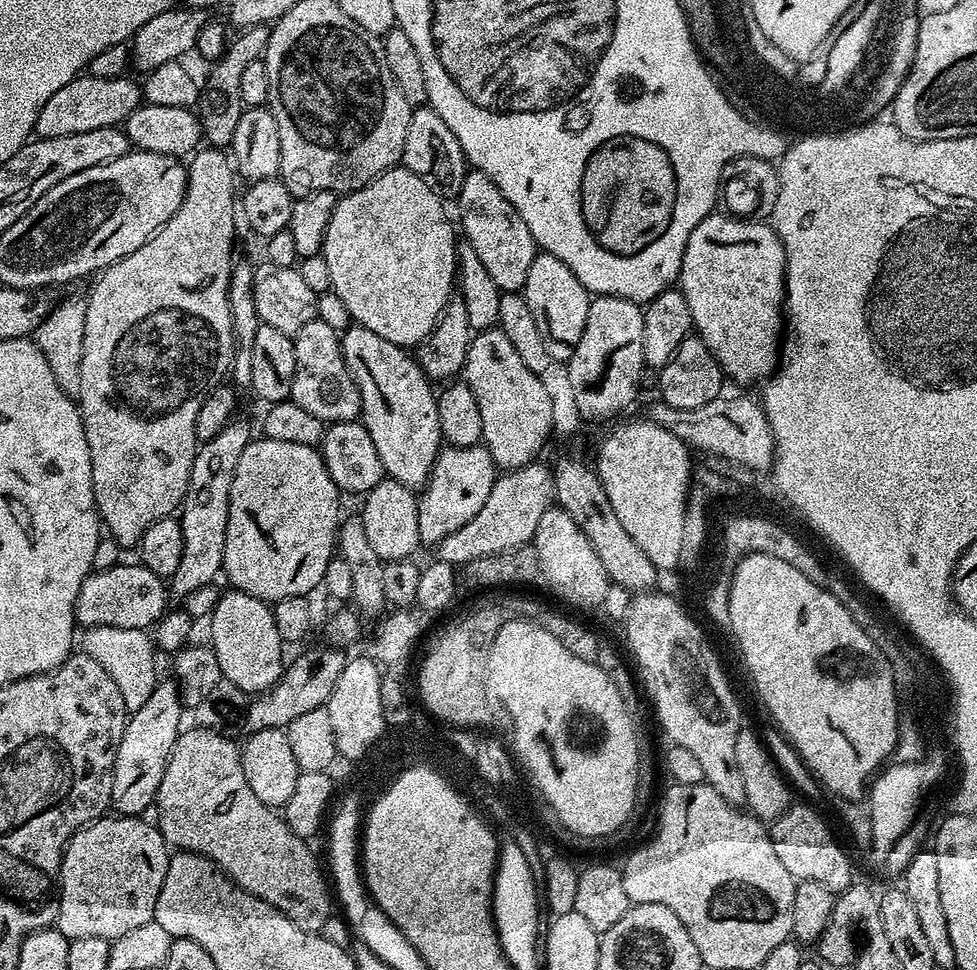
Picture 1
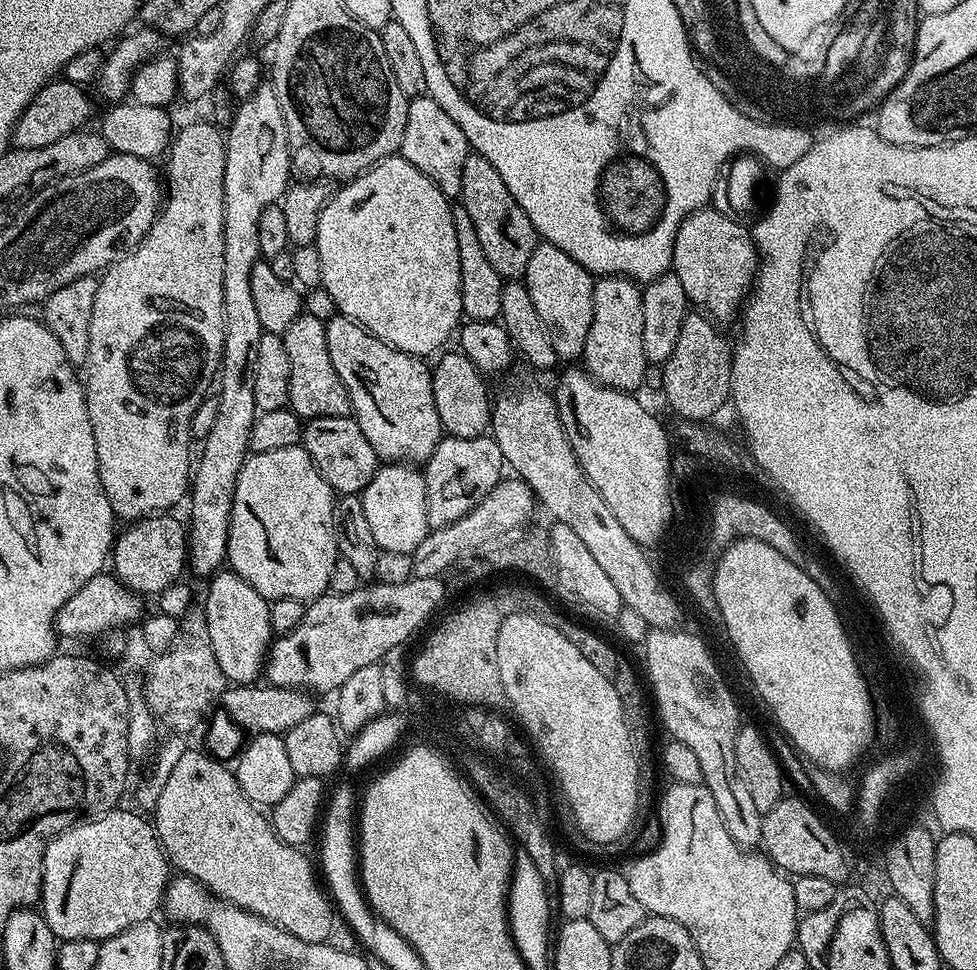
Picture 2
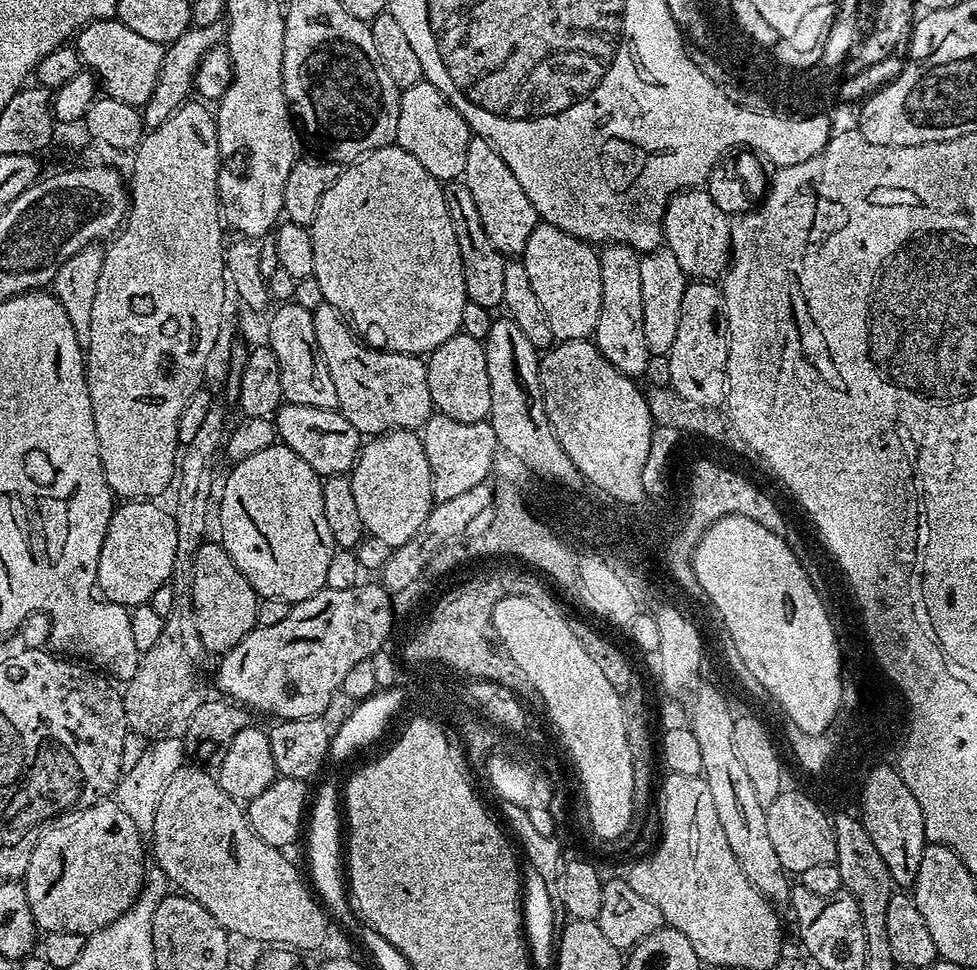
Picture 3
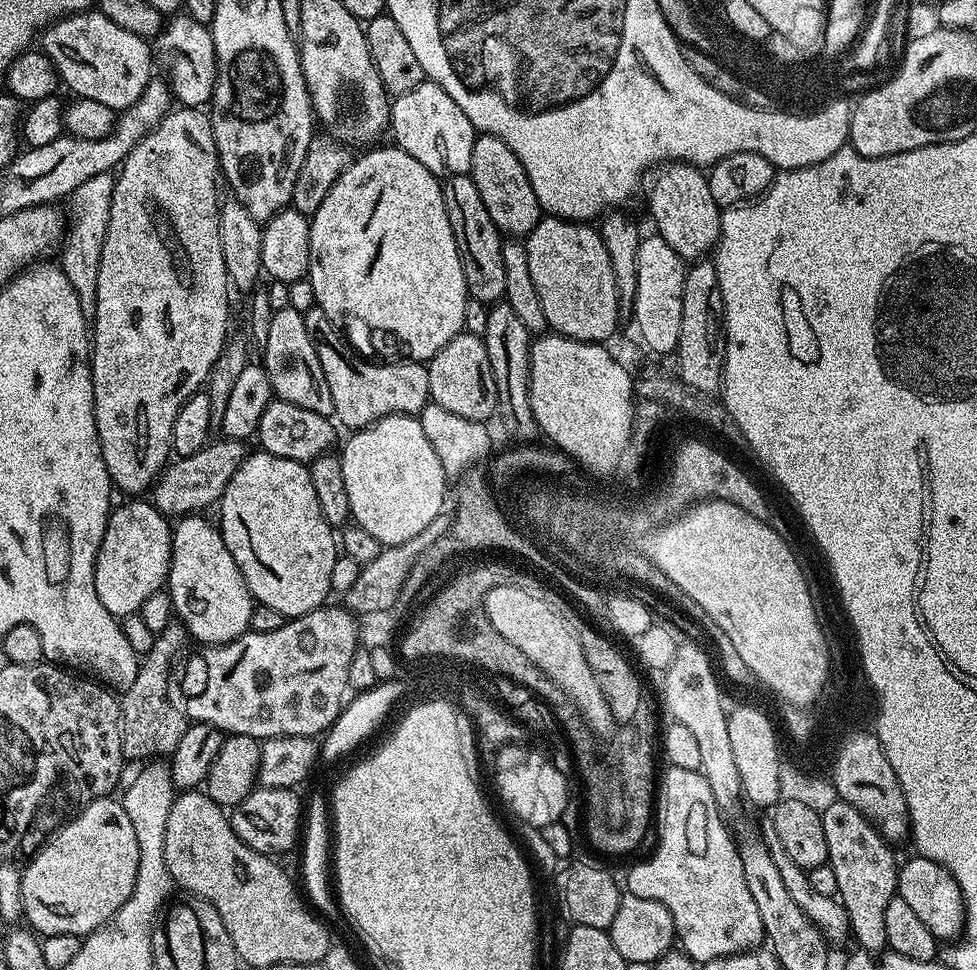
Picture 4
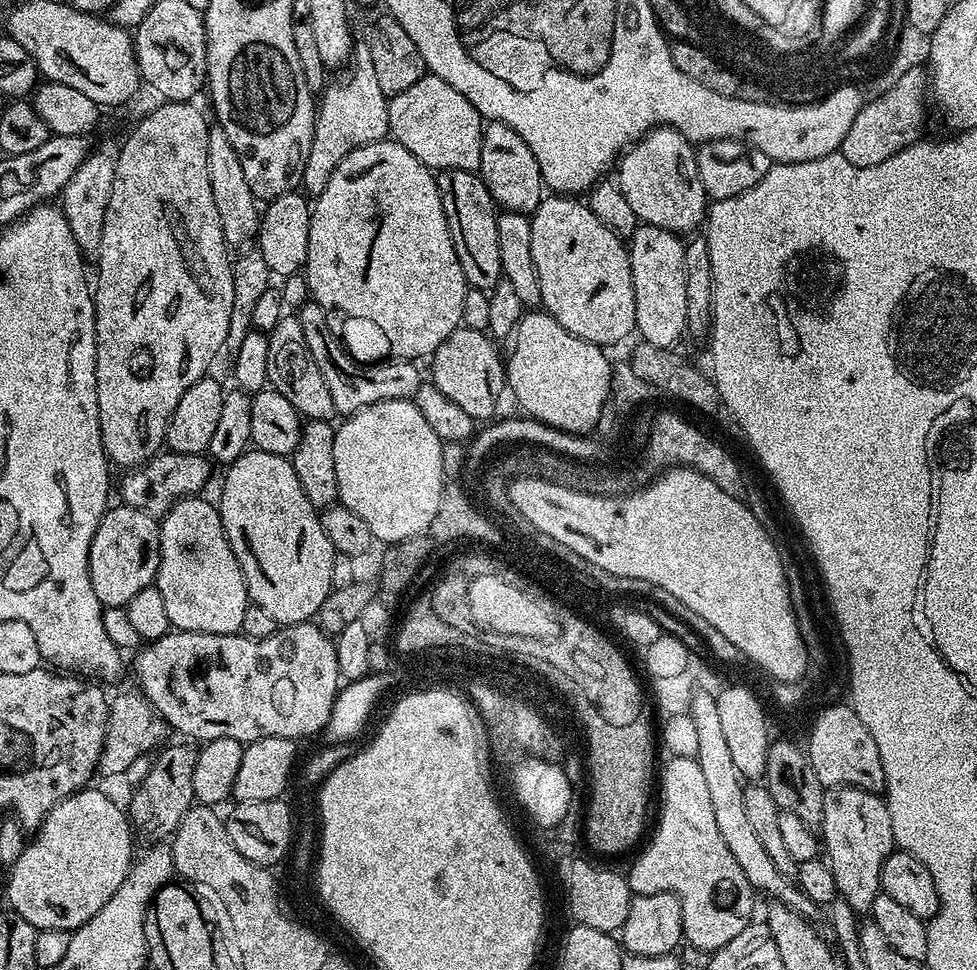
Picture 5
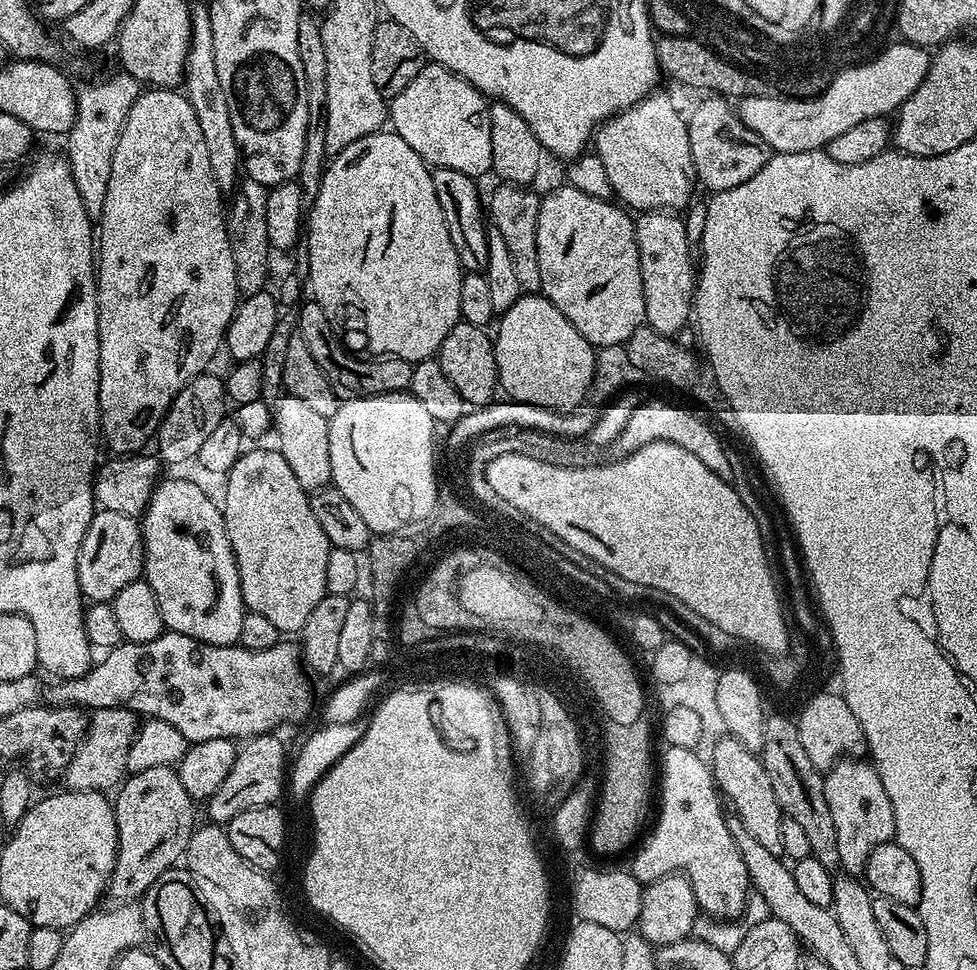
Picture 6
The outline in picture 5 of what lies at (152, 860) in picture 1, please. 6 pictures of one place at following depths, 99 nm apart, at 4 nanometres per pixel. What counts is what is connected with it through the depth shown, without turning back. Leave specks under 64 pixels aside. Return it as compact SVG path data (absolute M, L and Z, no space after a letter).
M85 786L73 796L59 800L47 816L39 821L36 837L25 843L22 854L12 863L8 876L8 900L11 911L22 914L36 929L81 928L104 906L122 885L134 861L130 816L104 792Z

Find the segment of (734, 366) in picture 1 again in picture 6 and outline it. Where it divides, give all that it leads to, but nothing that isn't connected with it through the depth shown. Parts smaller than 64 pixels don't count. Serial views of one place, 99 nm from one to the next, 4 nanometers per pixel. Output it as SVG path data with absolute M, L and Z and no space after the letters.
M653 91L625 112L604 121L594 133L594 152L606 166L615 199L629 209L636 208L637 213L684 210L694 195L688 122L685 113L680 113L675 102L660 91Z

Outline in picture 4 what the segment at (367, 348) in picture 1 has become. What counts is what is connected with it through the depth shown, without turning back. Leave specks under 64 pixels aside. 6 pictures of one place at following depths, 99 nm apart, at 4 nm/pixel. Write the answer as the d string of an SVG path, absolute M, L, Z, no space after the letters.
M319 306L304 313L306 330L314 342L318 362L322 362L322 374L326 374L326 386L330 386L330 398L335 419L348 430L359 430L375 424L383 416L419 414L429 403L428 370L423 363L405 359L404 364L371 364L348 349L346 341L335 328L333 317L327 316Z

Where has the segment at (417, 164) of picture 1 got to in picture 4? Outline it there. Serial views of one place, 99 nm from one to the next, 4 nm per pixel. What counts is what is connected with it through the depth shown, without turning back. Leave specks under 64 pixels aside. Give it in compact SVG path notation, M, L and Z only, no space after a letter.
M425 78L421 84L414 86L414 90L395 97L391 105L390 136L392 132L393 138L396 139L393 140L395 147L410 154L410 158L414 158L417 162L422 162L422 166L426 166L426 170L430 170L437 178L463 176L470 172L470 156L473 153L478 133L470 122L470 118L462 114L462 106L458 106L458 102L454 102L454 98L450 98L450 94L442 90L442 86Z

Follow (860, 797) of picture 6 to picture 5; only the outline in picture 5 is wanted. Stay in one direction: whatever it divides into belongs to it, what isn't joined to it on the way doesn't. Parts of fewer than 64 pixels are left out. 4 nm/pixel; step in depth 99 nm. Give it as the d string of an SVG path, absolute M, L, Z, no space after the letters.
M829 788L824 793L822 822L818 825L818 832L822 837L823 855L834 874L837 897L841 901L845 900L853 908L849 908L853 913L871 913L874 898L878 898L882 894L880 887L882 866L889 854L897 847L892 829L892 809L889 801L883 795L867 792L861 788Z

